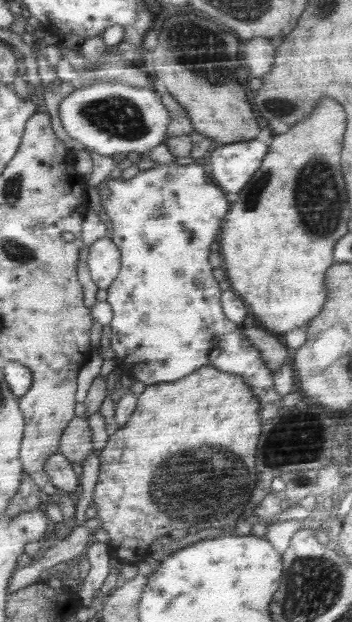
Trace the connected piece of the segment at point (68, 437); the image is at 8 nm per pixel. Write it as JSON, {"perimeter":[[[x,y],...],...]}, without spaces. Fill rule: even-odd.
{"perimeter":[[[87,418],[72,419],[60,439],[60,453],[73,462],[82,464],[93,451],[92,432]]]}

